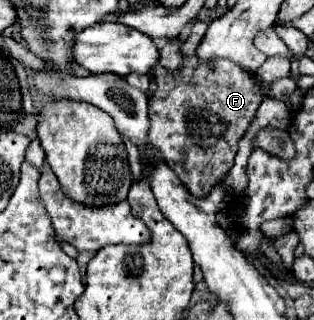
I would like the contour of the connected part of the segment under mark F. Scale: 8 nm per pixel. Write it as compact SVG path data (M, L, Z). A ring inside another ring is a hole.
M206 23L192 25L188 41L180 47L184 51L184 65L178 73L168 73L160 65L152 69L154 91L150 97L148 139L194 197L206 197L228 173L234 163L238 141L252 123L262 95L268 91L272 97L288 101L296 89L296 81L292 77L264 85L256 75L236 69L232 61L216 61L216 65L210 67L200 63L196 57L196 45L200 43L200 37L204 37L206 27Z

